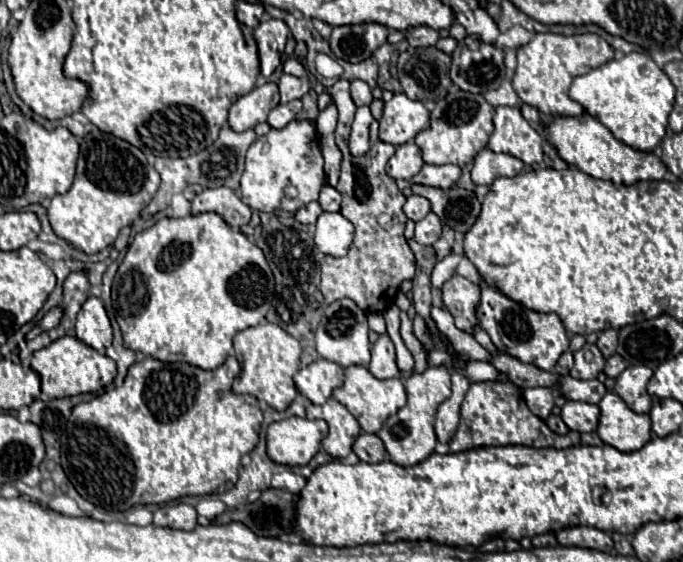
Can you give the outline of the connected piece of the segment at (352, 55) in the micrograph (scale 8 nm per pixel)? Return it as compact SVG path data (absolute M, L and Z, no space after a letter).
M376 22L336 26L330 36L330 48L336 58L346 62L364 62L376 48L380 48L388 38L388 28Z

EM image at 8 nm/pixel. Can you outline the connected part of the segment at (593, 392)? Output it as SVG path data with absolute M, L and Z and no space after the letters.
M564 376L560 390L568 400L582 400L588 404L598 404L602 400L602 396L606 394L606 386L596 378L594 380L576 380L576 378Z

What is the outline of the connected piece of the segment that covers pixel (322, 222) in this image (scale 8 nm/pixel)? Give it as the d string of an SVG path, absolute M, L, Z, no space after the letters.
M322 212L316 222L314 242L320 252L330 256L344 256L352 244L354 226L340 212Z

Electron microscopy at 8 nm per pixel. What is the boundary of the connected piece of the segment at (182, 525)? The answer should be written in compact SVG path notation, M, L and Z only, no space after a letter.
M166 504L154 512L156 526L168 526L178 530L196 528L196 510L190 504Z

